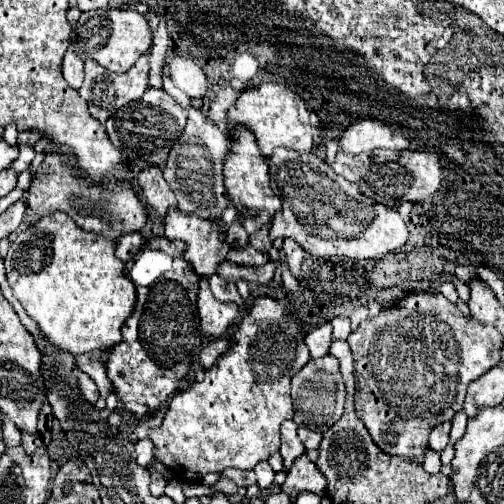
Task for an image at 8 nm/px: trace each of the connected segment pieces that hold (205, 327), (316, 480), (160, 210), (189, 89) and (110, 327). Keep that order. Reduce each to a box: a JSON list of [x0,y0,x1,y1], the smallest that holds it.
[[196,276,238,338],[282,454,326,496],[138,164,176,216],[168,60,208,98],[6,212,136,354]]

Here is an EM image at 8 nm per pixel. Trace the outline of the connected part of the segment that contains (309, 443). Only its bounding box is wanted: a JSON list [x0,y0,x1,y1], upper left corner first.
[298,426,322,450]

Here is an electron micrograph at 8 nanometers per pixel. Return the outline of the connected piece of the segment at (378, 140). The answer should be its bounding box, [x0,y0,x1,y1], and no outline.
[340,118,410,152]

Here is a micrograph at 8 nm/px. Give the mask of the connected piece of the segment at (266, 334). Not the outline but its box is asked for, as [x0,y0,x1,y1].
[148,296,310,480]

